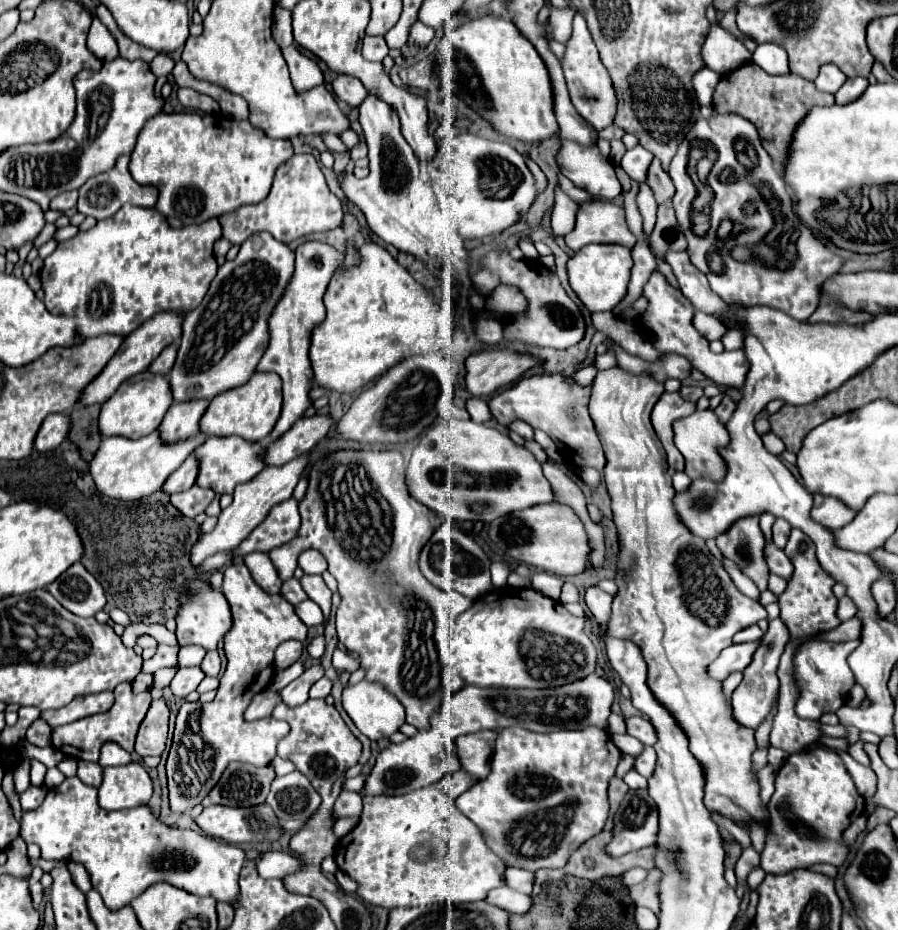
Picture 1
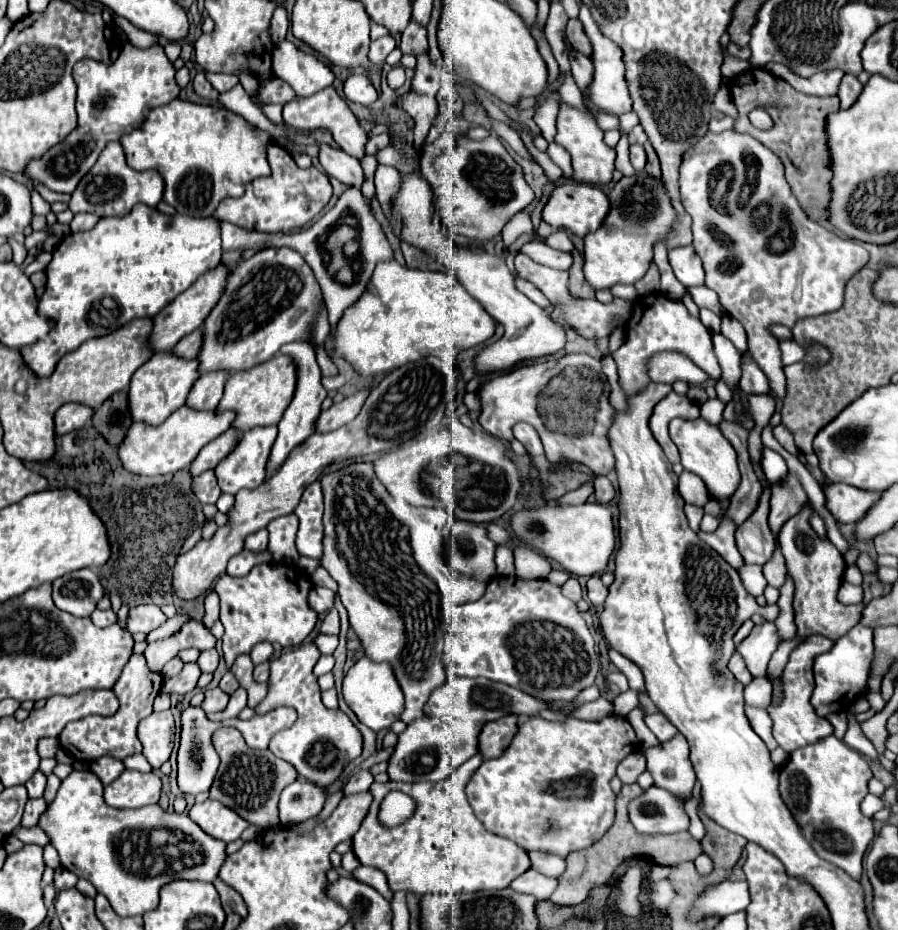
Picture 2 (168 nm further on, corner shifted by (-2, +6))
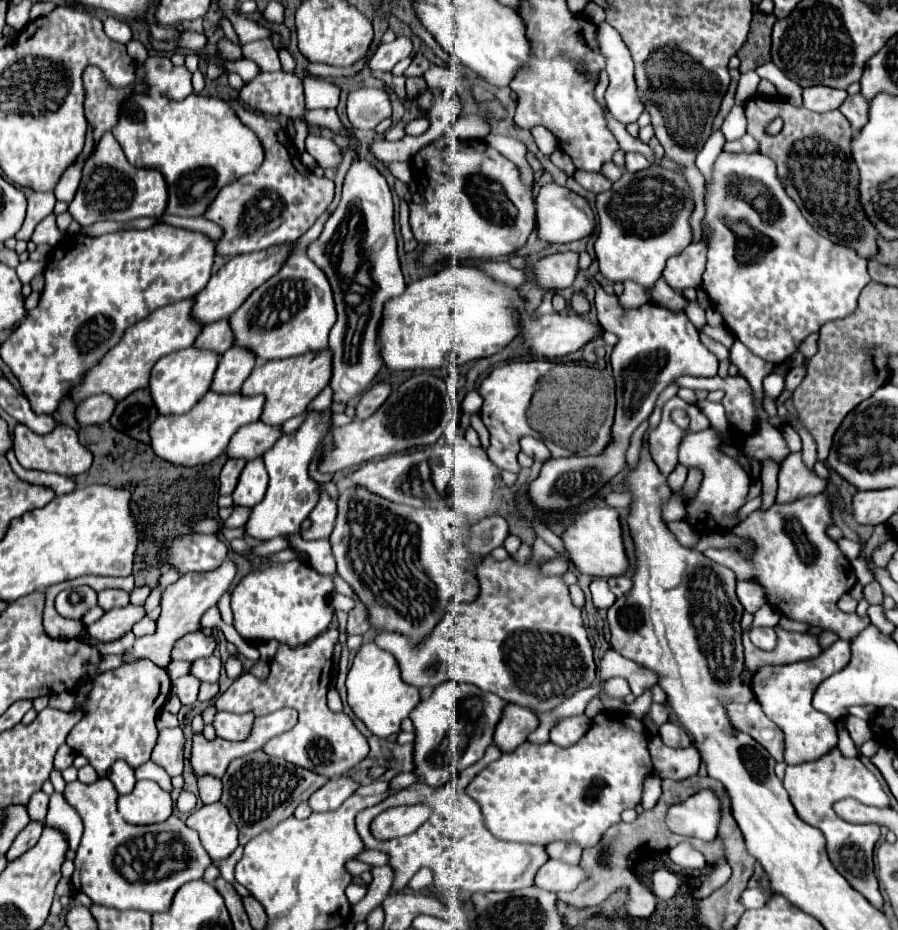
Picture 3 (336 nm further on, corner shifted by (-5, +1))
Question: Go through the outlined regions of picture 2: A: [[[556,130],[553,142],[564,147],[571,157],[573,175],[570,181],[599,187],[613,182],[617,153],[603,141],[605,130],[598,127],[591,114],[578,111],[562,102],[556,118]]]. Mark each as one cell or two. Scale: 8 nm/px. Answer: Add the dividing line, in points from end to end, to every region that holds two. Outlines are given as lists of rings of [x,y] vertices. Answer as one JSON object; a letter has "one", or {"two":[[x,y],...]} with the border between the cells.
{"A":"one"}

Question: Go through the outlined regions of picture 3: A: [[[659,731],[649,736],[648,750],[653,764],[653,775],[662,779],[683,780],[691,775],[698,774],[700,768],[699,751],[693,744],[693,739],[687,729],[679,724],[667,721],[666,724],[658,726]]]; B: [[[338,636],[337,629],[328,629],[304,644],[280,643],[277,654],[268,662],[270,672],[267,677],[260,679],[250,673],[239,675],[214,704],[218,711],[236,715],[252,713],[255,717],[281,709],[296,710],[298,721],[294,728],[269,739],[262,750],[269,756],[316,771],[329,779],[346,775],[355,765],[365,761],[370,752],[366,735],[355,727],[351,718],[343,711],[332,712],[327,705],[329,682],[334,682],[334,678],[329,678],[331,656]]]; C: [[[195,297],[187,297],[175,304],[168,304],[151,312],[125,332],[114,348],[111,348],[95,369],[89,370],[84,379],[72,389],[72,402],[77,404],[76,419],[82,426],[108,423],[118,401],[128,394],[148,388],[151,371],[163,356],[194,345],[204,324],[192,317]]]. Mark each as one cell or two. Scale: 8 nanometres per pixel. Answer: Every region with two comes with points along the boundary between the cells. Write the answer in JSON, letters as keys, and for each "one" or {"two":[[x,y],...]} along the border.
{"A":{"two":[[658,733],[661,739],[670,747],[687,747],[692,745]]},"B":"one","C":{"two":[[118,400],[108,393],[95,393],[83,399],[77,405]]}}

